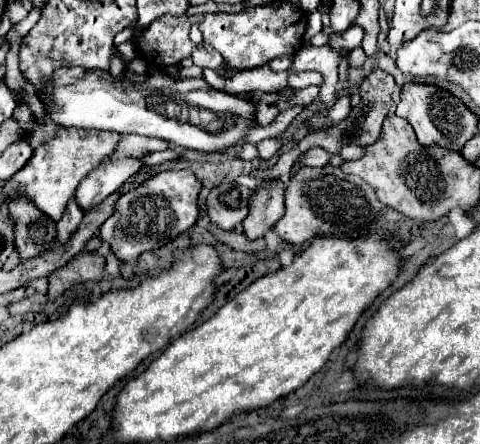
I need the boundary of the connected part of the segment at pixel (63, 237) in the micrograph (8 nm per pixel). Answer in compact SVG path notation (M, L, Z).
M72 197L66 205L66 211L62 215L62 219L56 223L56 229L58 229L58 235L56 239L58 241L68 241L68 235L72 235L76 231L76 227L80 225L84 217L84 211L80 209L80 205L76 203L76 197Z

